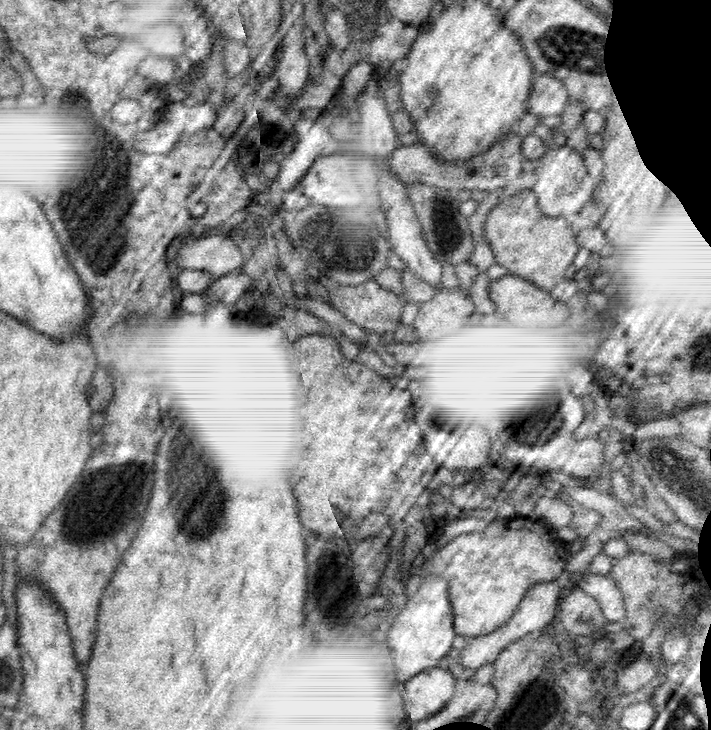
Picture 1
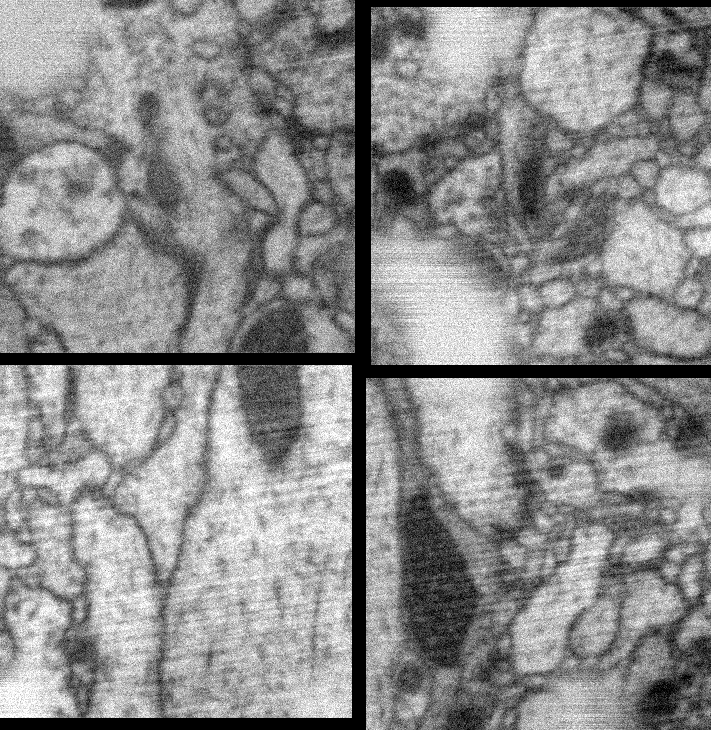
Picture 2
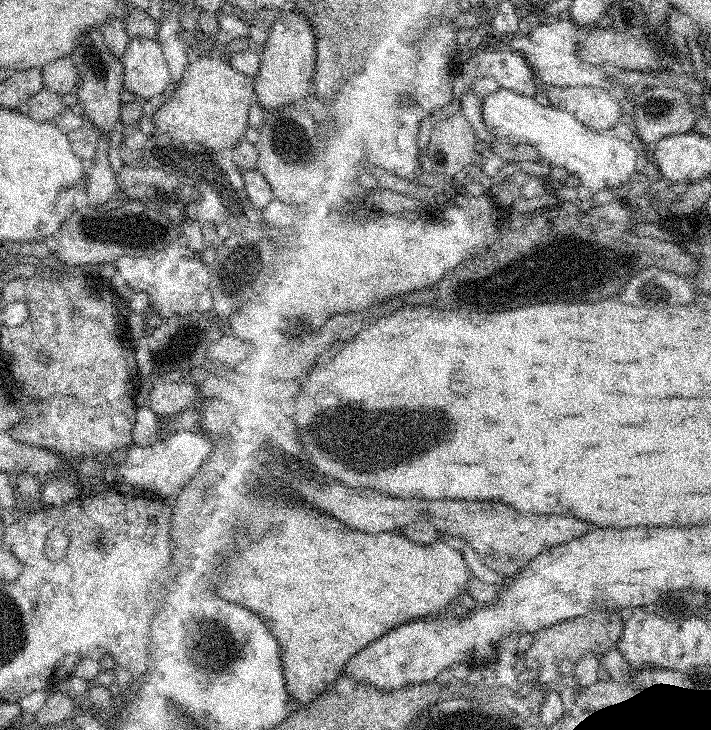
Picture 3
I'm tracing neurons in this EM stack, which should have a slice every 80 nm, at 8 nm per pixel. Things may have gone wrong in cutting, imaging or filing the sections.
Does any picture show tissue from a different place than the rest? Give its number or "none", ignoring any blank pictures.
none

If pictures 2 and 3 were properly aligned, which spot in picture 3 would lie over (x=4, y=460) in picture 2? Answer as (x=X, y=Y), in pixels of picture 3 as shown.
(x=492, y=694)

